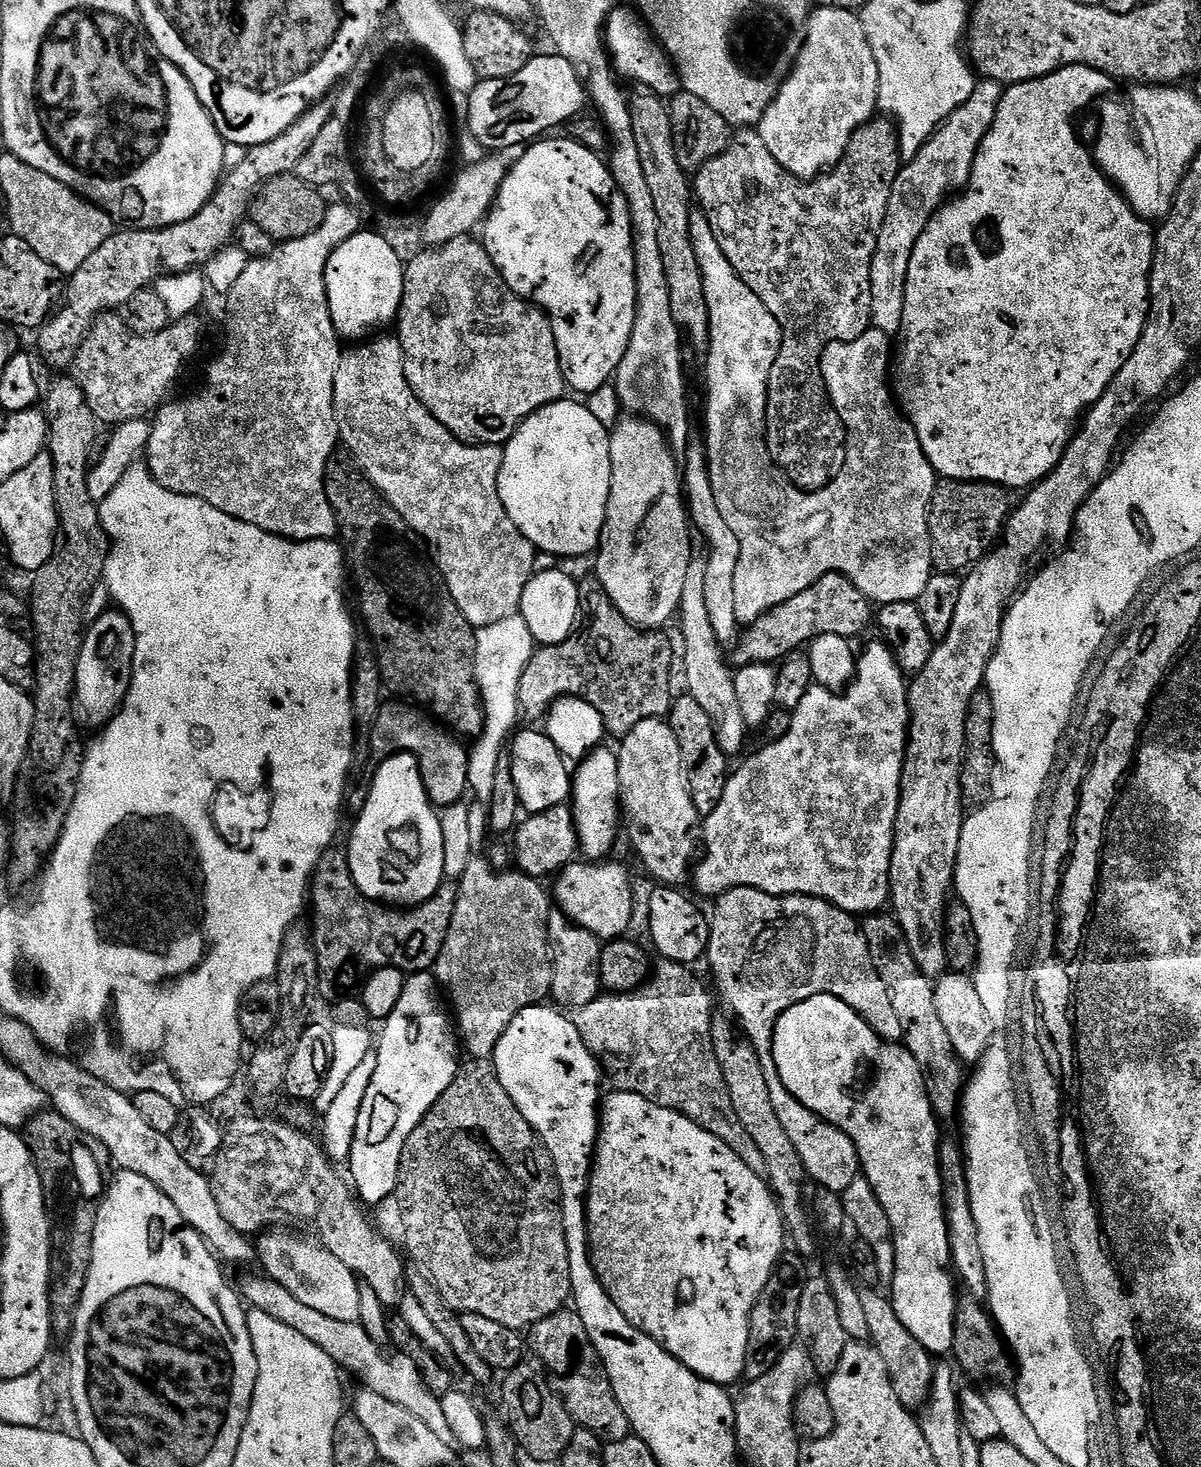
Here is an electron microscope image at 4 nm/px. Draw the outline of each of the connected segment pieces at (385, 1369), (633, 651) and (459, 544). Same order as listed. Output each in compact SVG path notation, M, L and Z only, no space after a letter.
M267 1276L248 1279L240 1286L240 1294L255 1311L268 1313L270 1318L278 1318L278 1322L290 1326L290 1330L298 1330L302 1338L310 1338L314 1346L330 1354L337 1368L347 1375L349 1372L354 1379L361 1380L364 1383L361 1385L367 1391L402 1406L402 1410L410 1410L414 1418L419 1418L430 1431L438 1434L439 1440L451 1445L456 1444L454 1433L450 1431L450 1425L446 1422L440 1397L435 1396L430 1386L426 1386L422 1374L418 1374L418 1366L414 1366L414 1362L410 1362L408 1356L385 1350L381 1344L374 1342L374 1338L370 1338L370 1334L366 1334L359 1322L337 1322L334 1318L326 1318L326 1314L298 1302L298 1298L294 1298L294 1294L286 1290L286 1286L274 1282Z
M595 578L581 579L580 611L582 619L566 642L545 644L532 653L526 670L518 682L518 698L523 719L536 720L547 717L548 709L555 700L562 696L573 696L590 702L598 714L602 714L604 731L609 737L623 738L638 722L658 720L667 717L672 708L672 660L667 656L668 648L664 645L664 632L645 630L630 623L612 604L612 599L604 593L604 587Z
M395 335L384 336L381 340L376 339L372 338L367 342L360 342L349 347L352 349L349 352L347 349L338 362L338 374L334 374L334 410L338 418L340 444L356 461L360 471L368 477L368 481L386 497L390 506L394 506L394 510L398 510L398 514L402 514L402 518L411 526L412 531L421 537L425 545L434 553L436 567L444 576L444 581L454 602L458 602L458 610L462 610L462 614L466 614L466 622L470 622L473 628L479 630L494 622L500 622L507 616L517 615L522 602L522 590L526 590L526 582L530 582L530 578L538 568L536 565L538 549L518 530L518 526L514 526L514 522L510 522L510 514L506 514L506 506L502 506L502 498L498 494L498 474L502 470L503 447L498 444L466 444L463 440L459 440L453 432L446 430L446 426L442 426L442 422L438 422L438 418L434 418L434 414L430 414L430 410L426 410L426 406L408 385L404 369L404 351L399 339Z

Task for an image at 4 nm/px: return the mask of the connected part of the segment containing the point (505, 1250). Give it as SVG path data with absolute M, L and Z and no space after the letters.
M469 1059L468 1065L457 1071L454 1082L446 1086L442 1098L424 1115L422 1122L406 1138L402 1158L398 1166L398 1182L394 1200L400 1203L400 1224L404 1227L404 1248L407 1259L432 1281L440 1291L442 1298L453 1309L463 1314L482 1314L482 1318L491 1318L501 1326L510 1326L517 1330L531 1330L550 1314L561 1311L569 1303L572 1295L570 1286L570 1258L566 1250L566 1234L562 1230L562 1210L560 1209L560 1186L556 1182L556 1171L552 1169L552 1156L544 1149L535 1130L522 1118L518 1106L506 1094L502 1082L496 1073L495 1063L491 1059Z

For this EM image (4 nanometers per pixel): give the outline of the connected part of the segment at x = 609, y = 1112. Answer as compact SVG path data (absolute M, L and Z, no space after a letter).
M609 1091L603 1097L600 1109L600 1134L596 1137L596 1155L592 1162L592 1177L588 1180L588 1253L592 1255L592 1265L598 1282L610 1294L614 1306L626 1314L626 1318L635 1328L640 1328L650 1338L657 1340L678 1362L687 1366L695 1376L708 1380L712 1384L729 1386L746 1372L748 1357L748 1319L756 1300L762 1294L770 1274L776 1268L786 1248L784 1220L776 1197L772 1195L767 1179L761 1173L750 1170L724 1140L707 1132L681 1112L658 1106L642 1094Z

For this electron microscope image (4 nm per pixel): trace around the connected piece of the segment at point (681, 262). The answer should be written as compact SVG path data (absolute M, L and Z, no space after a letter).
M636 90L632 92L630 103L632 106L632 129L634 130L634 142L638 142L638 148L634 152L640 159L640 172L643 182L649 187L650 196L654 200L655 213L658 214L658 239L659 249L662 253L663 269L666 270L666 281L670 294L670 310L673 312L674 322L681 333L700 351L700 354L708 350L708 327L710 326L710 314L706 306L706 290L702 286L702 270L698 266L698 254L694 254L694 246L690 238L690 218L694 211L694 192L690 187L690 176L682 170L678 162L678 154L674 150L674 134L670 126L670 114L668 105L661 97L648 90Z

